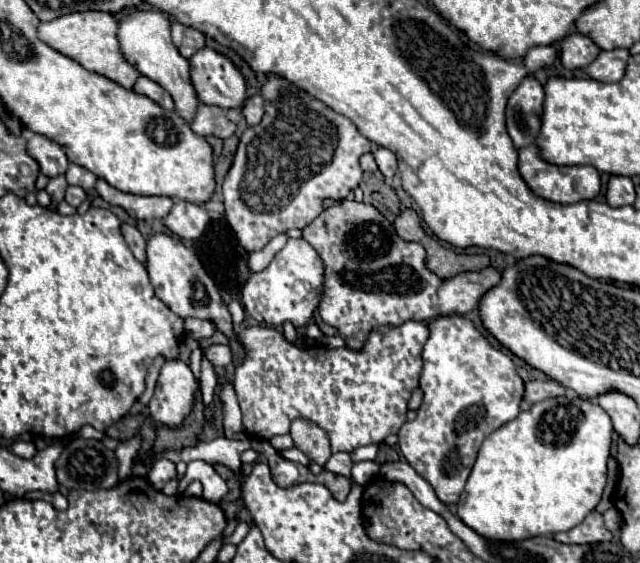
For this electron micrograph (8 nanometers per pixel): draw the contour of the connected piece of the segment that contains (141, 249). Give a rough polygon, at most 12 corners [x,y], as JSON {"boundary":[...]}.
{"boundary":[[122,225],[130,251],[146,263],[146,239],[132,225]]}

